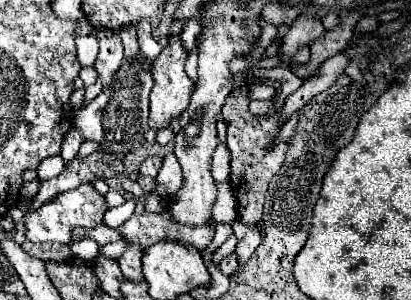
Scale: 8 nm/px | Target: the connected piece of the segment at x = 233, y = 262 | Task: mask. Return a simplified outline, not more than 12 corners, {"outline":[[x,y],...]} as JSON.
{"outline":[[236,253],[220,261],[220,271],[230,277],[238,269]]}

